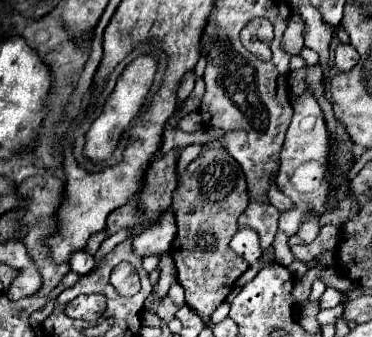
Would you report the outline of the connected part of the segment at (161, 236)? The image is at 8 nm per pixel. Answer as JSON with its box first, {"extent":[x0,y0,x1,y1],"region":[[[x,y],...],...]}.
{"extent":[132,209,176,257],"region":[[[166,209],[150,227],[146,227],[146,231],[132,239],[132,245],[136,247],[136,253],[142,257],[166,253],[168,247],[172,245],[174,235],[176,235],[174,211]]]}

